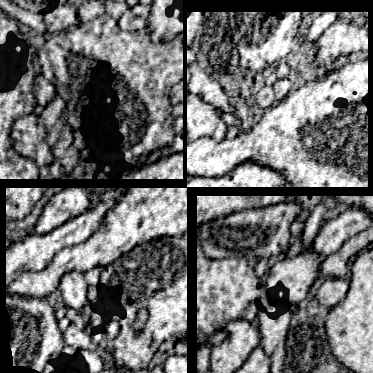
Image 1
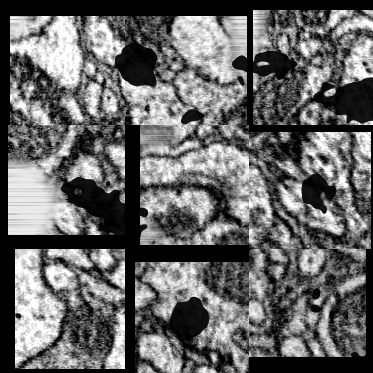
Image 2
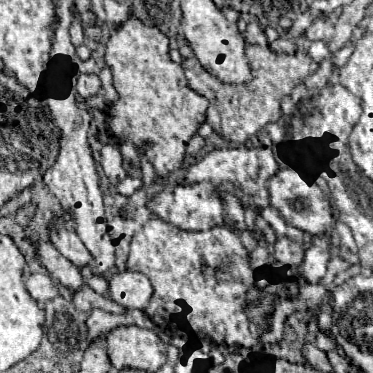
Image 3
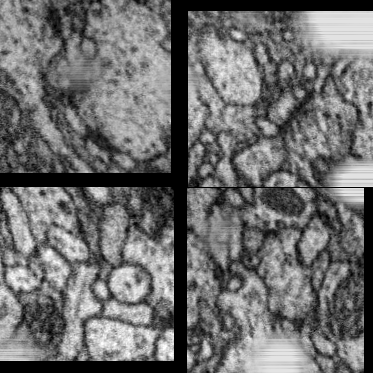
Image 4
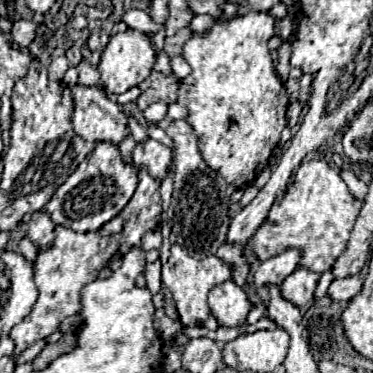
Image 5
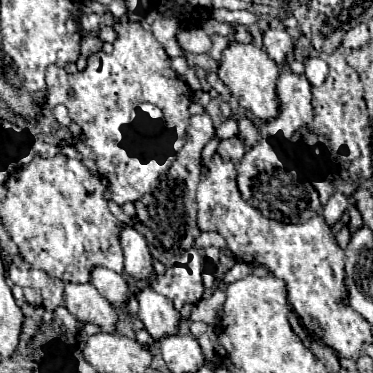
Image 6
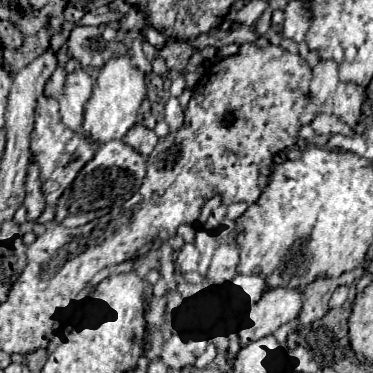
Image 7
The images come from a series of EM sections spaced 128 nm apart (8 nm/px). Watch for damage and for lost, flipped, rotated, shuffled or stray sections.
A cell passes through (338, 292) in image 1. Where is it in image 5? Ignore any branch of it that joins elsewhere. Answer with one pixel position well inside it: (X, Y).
(343, 289)

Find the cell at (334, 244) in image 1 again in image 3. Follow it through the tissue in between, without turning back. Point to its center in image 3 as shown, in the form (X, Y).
(71, 246)

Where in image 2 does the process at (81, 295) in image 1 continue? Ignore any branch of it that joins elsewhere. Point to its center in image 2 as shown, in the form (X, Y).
(312, 259)

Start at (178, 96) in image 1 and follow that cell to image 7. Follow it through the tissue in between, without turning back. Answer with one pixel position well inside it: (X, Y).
(186, 167)

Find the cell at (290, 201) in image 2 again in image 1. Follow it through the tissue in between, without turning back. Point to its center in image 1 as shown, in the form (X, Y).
(68, 205)

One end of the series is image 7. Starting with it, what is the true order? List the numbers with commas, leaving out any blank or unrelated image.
7, 6, 5, 4, 3, 2, 1

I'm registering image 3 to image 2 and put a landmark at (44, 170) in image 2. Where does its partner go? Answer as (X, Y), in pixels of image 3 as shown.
(43, 176)

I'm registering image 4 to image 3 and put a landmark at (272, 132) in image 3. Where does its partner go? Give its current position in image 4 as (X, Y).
(274, 145)

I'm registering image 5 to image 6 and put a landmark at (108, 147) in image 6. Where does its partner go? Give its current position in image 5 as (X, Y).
(267, 150)

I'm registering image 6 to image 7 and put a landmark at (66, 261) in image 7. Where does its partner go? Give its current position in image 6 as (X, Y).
(304, 260)

